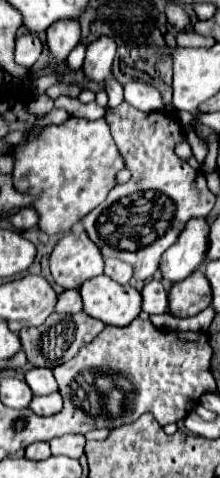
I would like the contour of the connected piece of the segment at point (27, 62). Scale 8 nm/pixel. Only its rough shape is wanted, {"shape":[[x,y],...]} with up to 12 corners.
{"shape":[[38,35],[16,37],[16,65],[30,69],[40,53]]}

